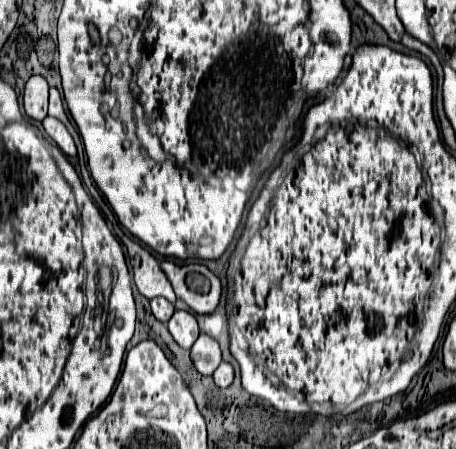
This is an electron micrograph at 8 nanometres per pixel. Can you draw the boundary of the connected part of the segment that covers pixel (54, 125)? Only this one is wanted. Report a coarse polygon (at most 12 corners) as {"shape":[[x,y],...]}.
{"shape":[[55,117],[43,119],[43,129],[67,157],[77,155],[77,147],[67,127]]}

